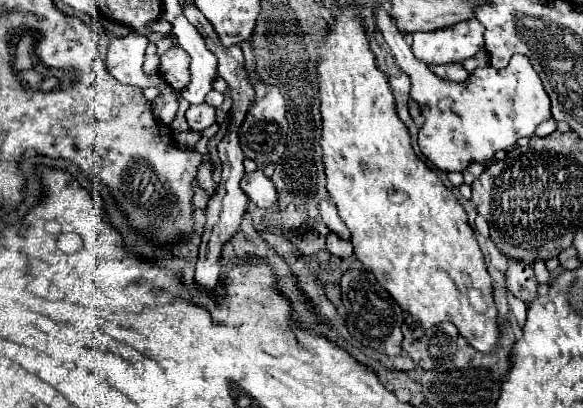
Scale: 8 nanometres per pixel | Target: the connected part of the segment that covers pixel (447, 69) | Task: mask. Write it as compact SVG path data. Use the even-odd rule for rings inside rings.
M446 64L446 66L434 66L436 76L440 76L442 80L450 80L450 82L462 82L466 80L466 76L470 76L462 64Z

